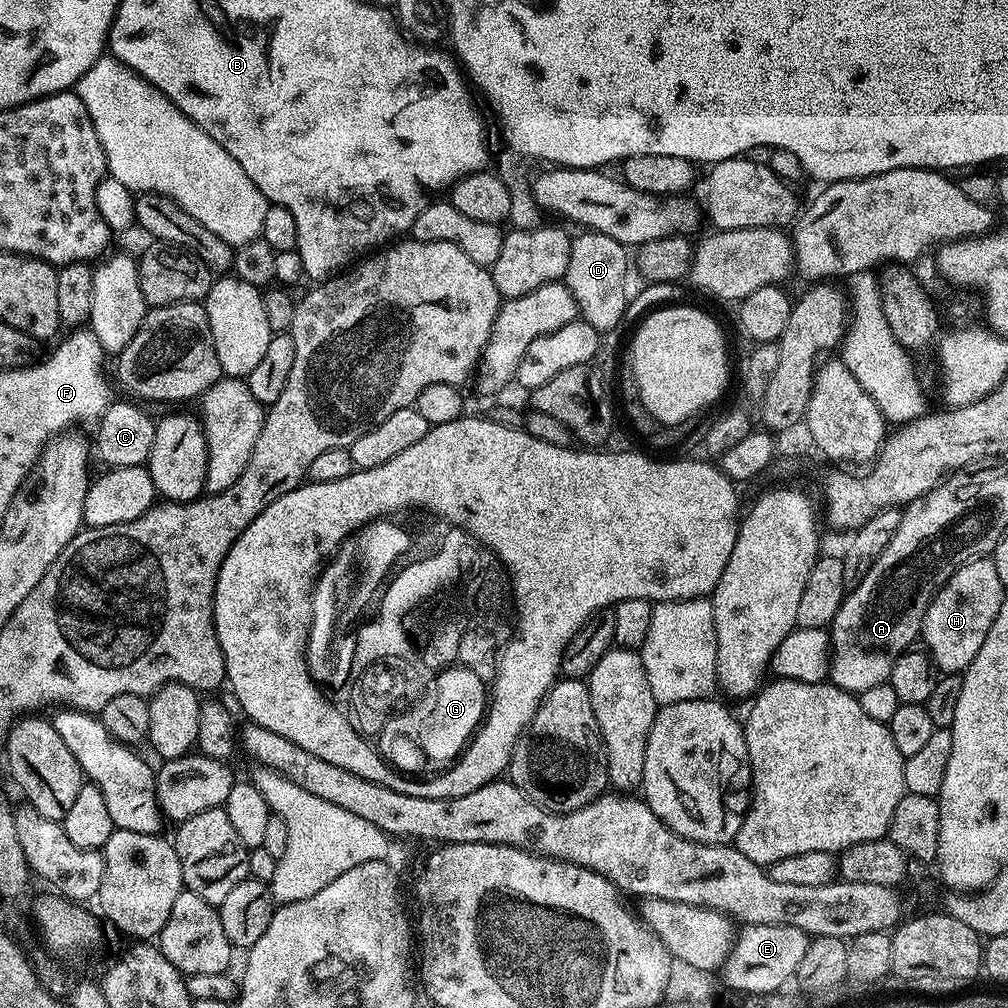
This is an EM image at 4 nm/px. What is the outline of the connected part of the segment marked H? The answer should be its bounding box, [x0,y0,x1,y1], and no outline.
[922,558,1006,674]

